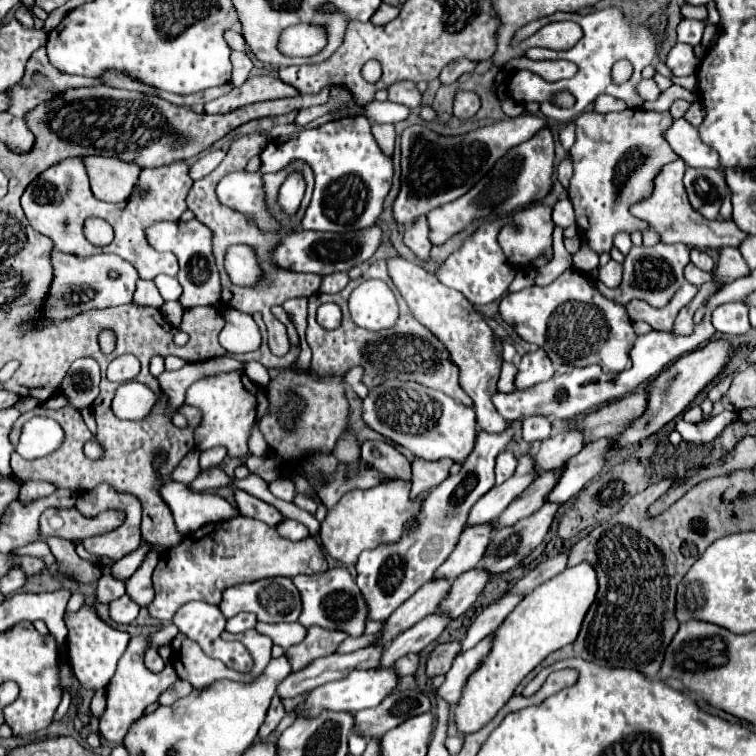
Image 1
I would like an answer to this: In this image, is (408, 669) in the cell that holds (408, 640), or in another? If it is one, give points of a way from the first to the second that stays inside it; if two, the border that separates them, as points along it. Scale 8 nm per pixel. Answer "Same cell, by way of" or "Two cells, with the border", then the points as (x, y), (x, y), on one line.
Two cells, with the border (393, 666), (397, 659), (400, 659), (401, 657), (408, 655), (409, 653), (419, 654)

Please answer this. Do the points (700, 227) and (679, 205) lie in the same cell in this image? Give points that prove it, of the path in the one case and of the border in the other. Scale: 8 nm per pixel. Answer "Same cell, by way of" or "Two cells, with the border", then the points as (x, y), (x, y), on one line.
Same cell, by way of (686, 220)

